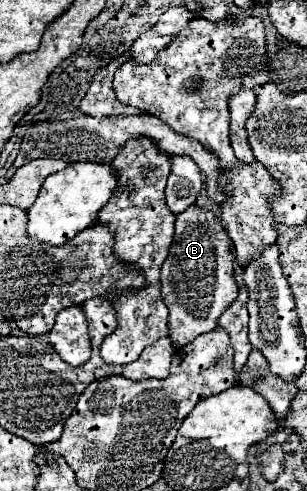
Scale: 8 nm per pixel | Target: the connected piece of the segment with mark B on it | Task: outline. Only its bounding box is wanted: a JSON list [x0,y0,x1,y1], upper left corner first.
[161,206,237,348]

